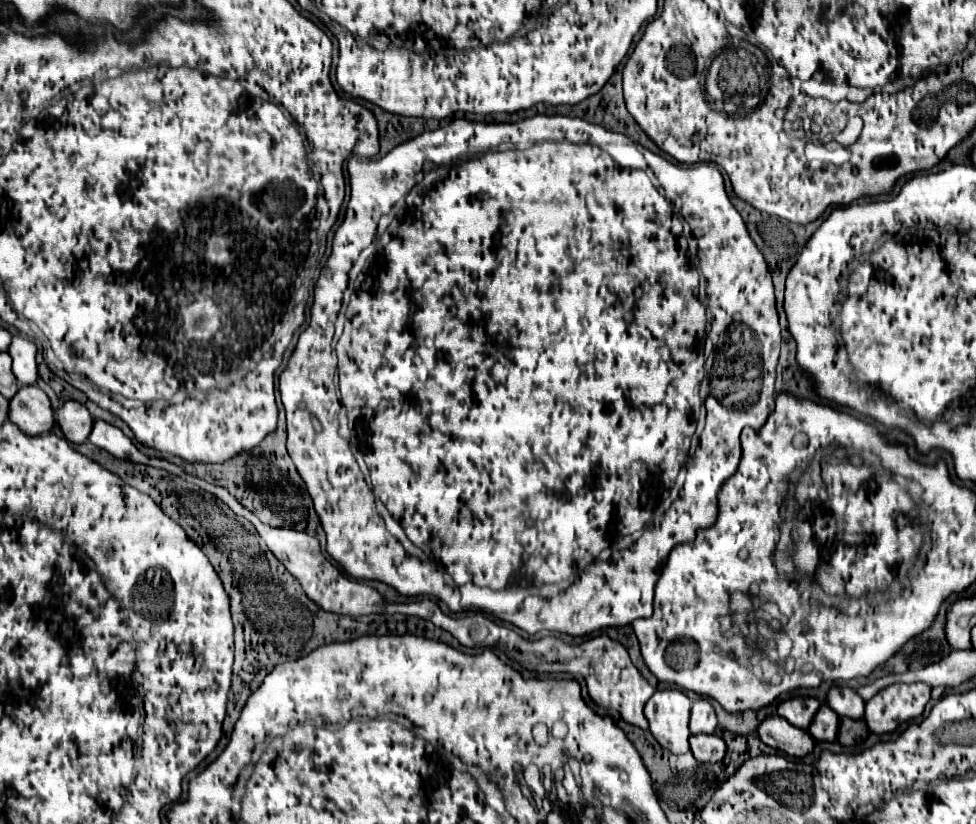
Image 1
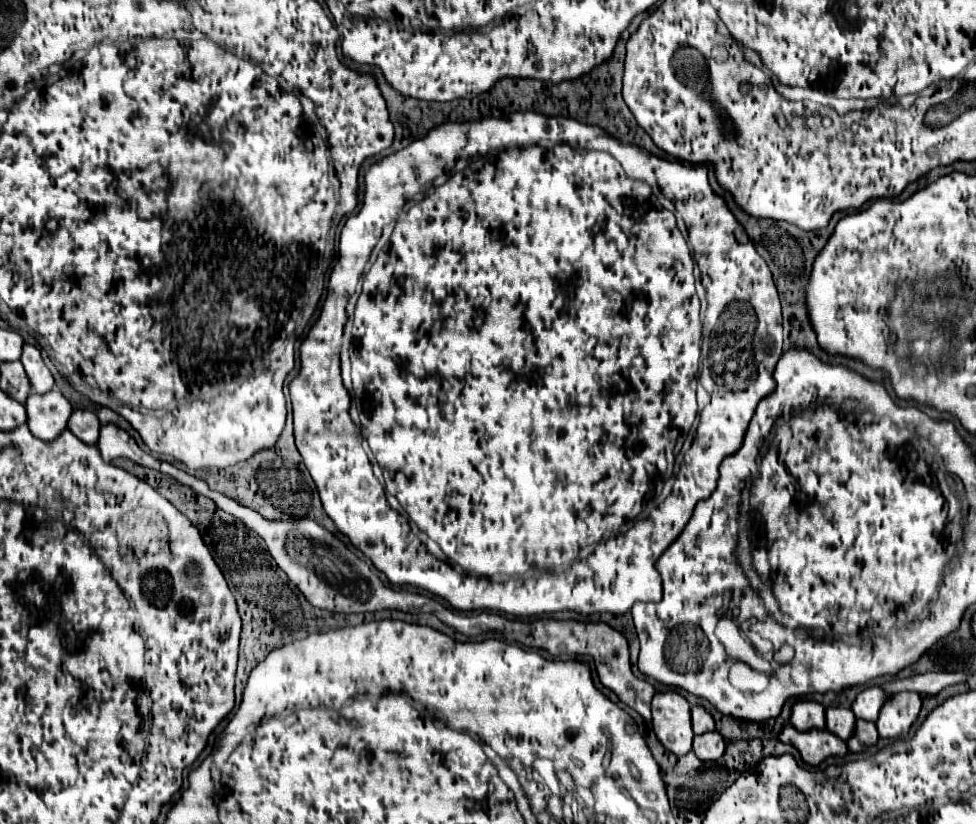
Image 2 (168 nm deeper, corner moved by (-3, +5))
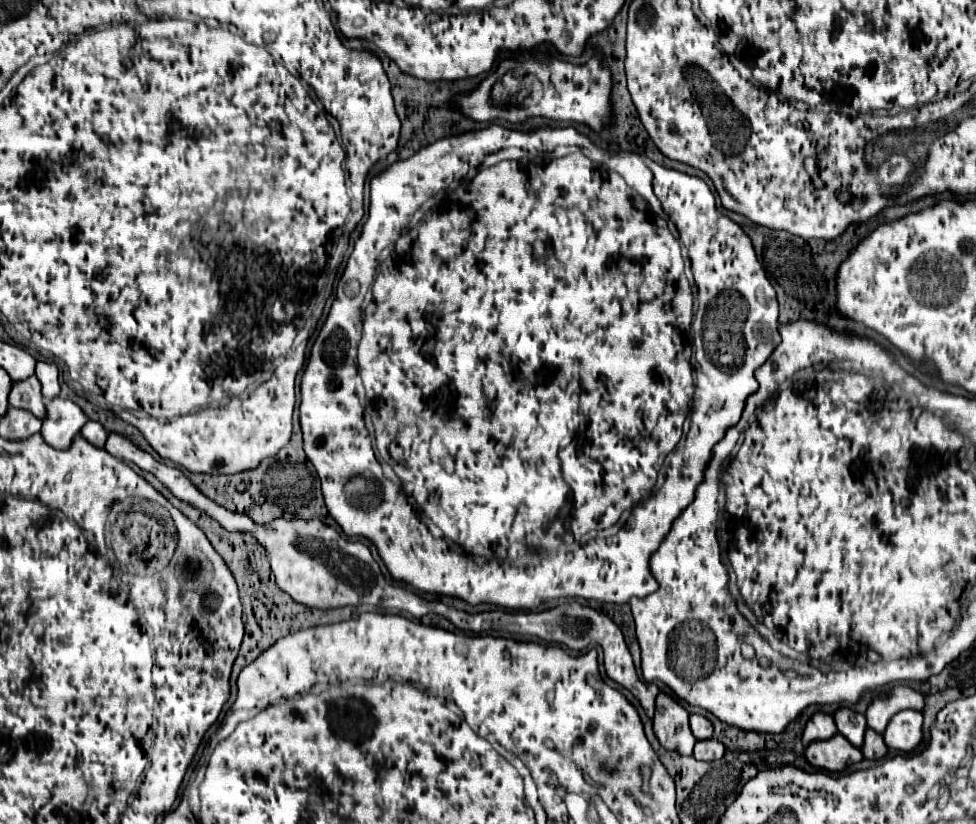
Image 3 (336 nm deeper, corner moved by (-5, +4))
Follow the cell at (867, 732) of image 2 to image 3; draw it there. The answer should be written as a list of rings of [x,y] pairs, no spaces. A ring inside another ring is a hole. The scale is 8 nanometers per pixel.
[[[867,730],[865,732],[865,744],[863,744],[861,752],[867,760],[881,760],[889,752],[889,748],[885,746],[881,734],[877,734],[875,730]]]

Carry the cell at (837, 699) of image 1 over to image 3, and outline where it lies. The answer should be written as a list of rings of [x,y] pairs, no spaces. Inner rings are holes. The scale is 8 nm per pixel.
[[[895,686],[889,692],[881,692],[867,708],[867,726],[883,734],[889,720],[901,710],[923,710],[923,696],[909,686]]]

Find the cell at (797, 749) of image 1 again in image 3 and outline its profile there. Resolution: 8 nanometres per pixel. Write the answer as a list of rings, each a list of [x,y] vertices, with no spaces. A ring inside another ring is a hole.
[[[837,734],[833,740],[809,744],[809,748],[805,750],[805,758],[815,768],[839,772],[849,764],[861,762],[863,754],[859,748],[849,744],[841,734]]]

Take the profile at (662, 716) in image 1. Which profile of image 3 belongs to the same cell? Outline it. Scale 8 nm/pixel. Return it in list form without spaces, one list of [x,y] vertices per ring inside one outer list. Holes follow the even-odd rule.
[[[661,692],[657,696],[653,730],[665,750],[675,750],[681,756],[693,754],[693,746],[697,740],[693,738],[691,728],[689,728],[689,714],[669,694]]]

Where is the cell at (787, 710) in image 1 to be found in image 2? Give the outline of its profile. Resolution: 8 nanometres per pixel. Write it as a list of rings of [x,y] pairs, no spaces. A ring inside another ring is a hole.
[[[797,701],[791,707],[791,725],[799,731],[823,729],[825,727],[825,707],[817,701]]]

